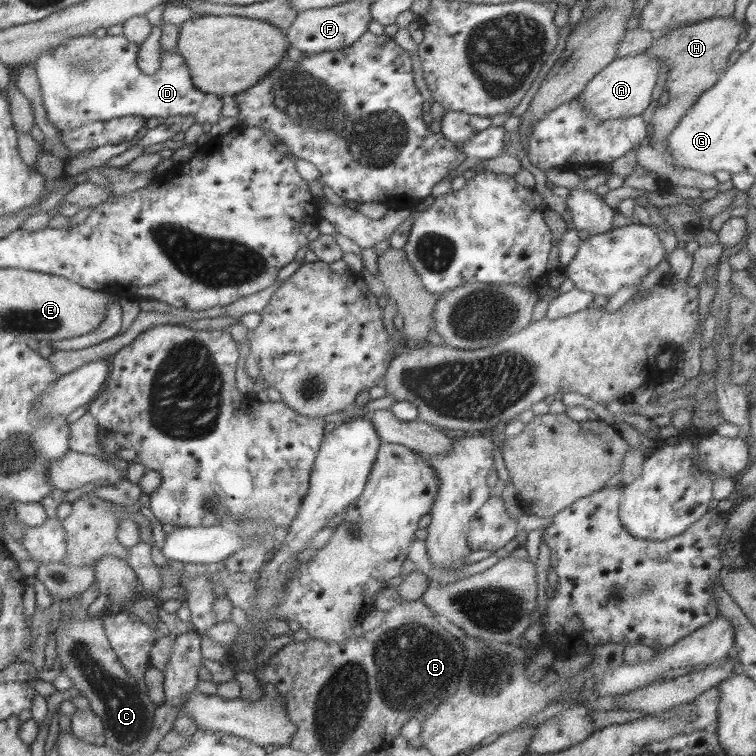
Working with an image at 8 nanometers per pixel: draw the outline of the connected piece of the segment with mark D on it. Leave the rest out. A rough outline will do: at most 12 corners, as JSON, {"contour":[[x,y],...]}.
{"contour":[[121,36],[65,38],[33,60],[45,118],[63,133],[137,115],[212,125],[177,51],[136,64]]}

